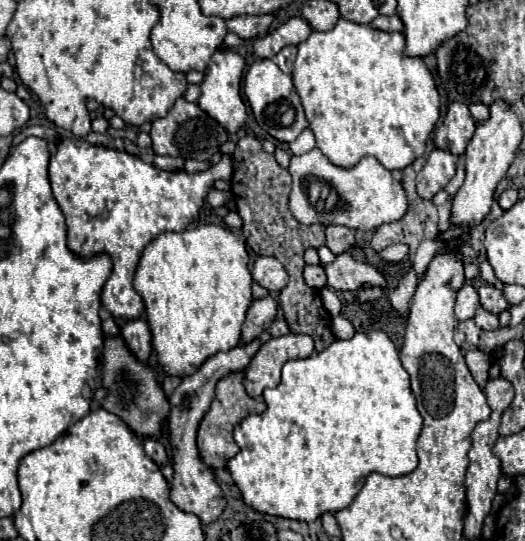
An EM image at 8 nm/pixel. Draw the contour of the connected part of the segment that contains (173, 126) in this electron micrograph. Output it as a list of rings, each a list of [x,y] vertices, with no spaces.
[[[184,98],[176,100],[174,106],[168,110],[164,118],[158,118],[152,122],[152,150],[162,156],[172,158],[196,158],[196,160],[208,160],[210,156],[220,152],[220,146],[228,140],[226,130],[214,122],[204,110],[198,108],[194,102],[186,102]]]

